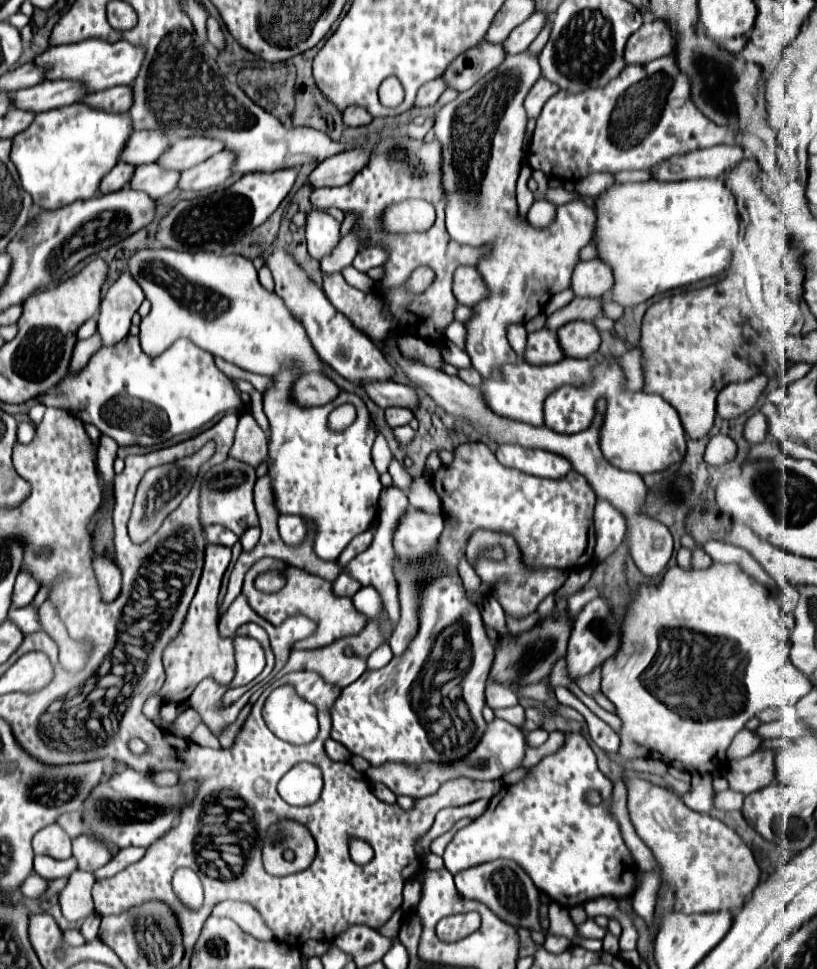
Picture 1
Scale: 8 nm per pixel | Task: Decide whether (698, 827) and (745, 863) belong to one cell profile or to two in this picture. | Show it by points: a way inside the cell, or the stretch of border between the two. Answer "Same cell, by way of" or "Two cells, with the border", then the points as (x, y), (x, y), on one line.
Same cell, by way of (708, 861)

